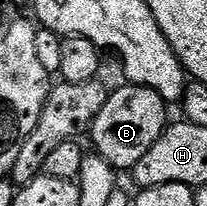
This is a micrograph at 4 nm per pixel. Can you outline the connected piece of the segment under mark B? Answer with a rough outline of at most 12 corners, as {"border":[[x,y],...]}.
{"border":[[114,89],[92,149],[129,172],[165,130],[159,92]]}

